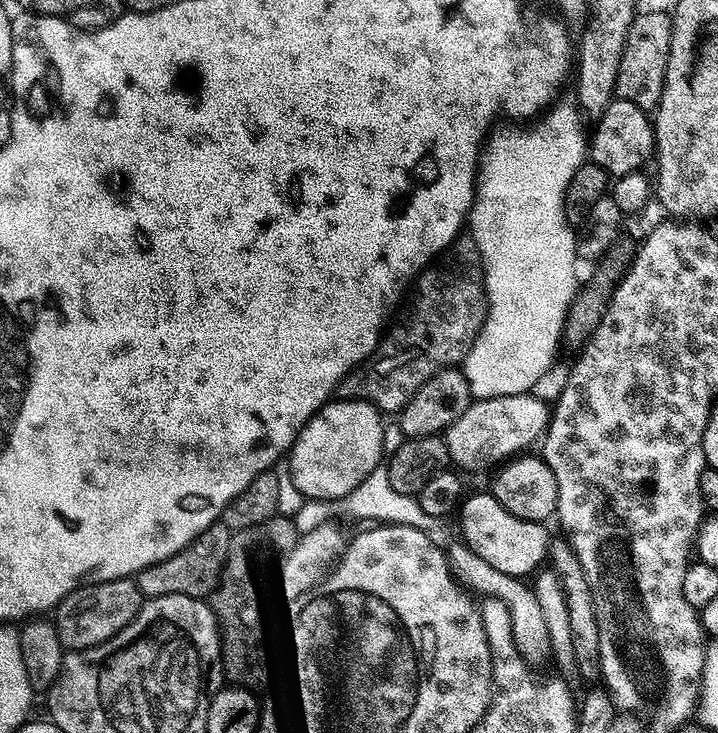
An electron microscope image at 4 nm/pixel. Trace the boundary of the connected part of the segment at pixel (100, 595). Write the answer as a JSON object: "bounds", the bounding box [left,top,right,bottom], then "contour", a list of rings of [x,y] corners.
{"bounds":[54,578,141,652],"contour":[[[132,578],[86,584],[83,588],[75,588],[54,609],[54,623],[62,648],[74,652],[86,651],[106,642],[136,616],[141,603],[140,591],[137,590],[136,581]]]}

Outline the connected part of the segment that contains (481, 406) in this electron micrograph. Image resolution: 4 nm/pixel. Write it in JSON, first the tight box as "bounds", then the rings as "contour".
{"bounds":[446,394,549,473],"contour":[[[531,394],[473,399],[462,418],[455,420],[446,430],[448,459],[465,473],[480,472],[483,468],[495,469],[499,460],[507,461],[529,449],[526,447],[536,439],[537,443],[547,433],[549,423],[549,405]]]}

